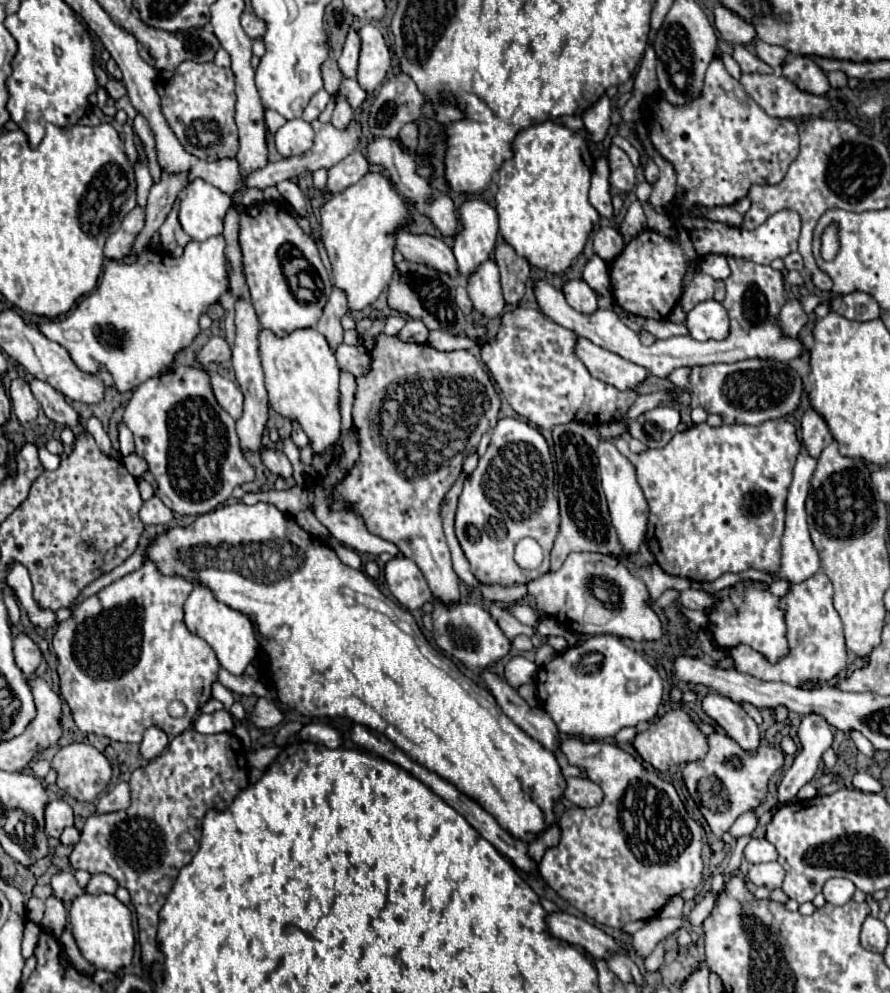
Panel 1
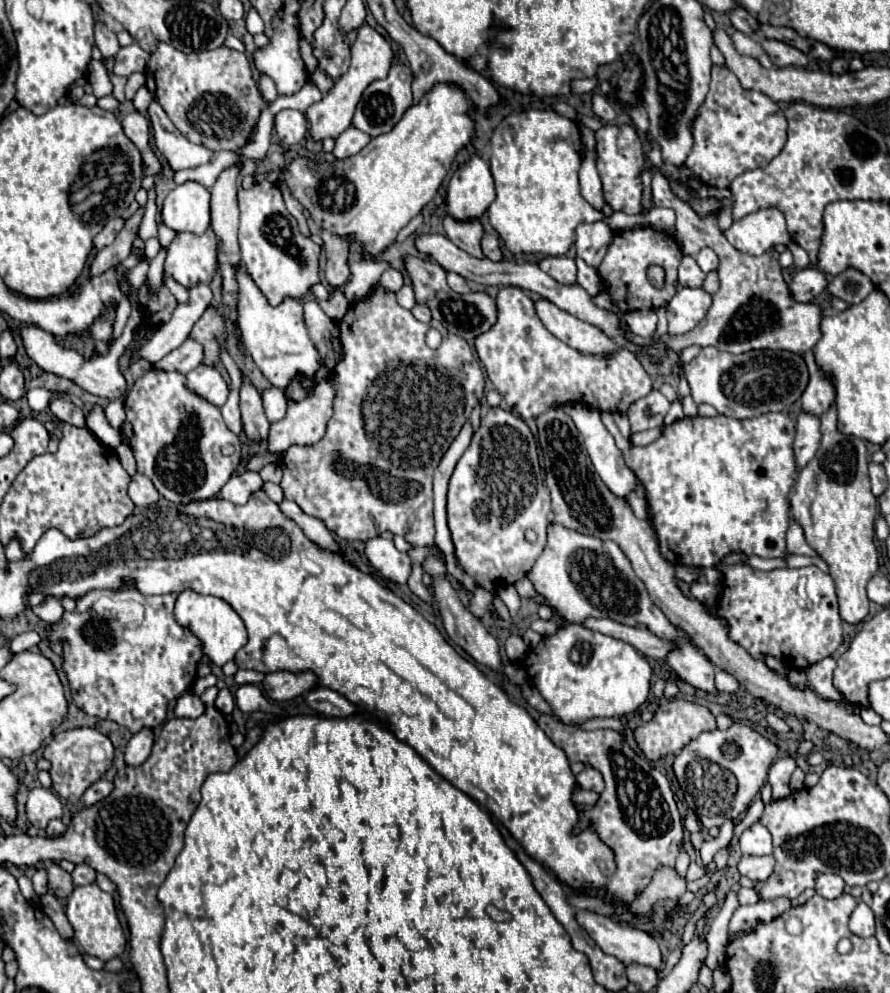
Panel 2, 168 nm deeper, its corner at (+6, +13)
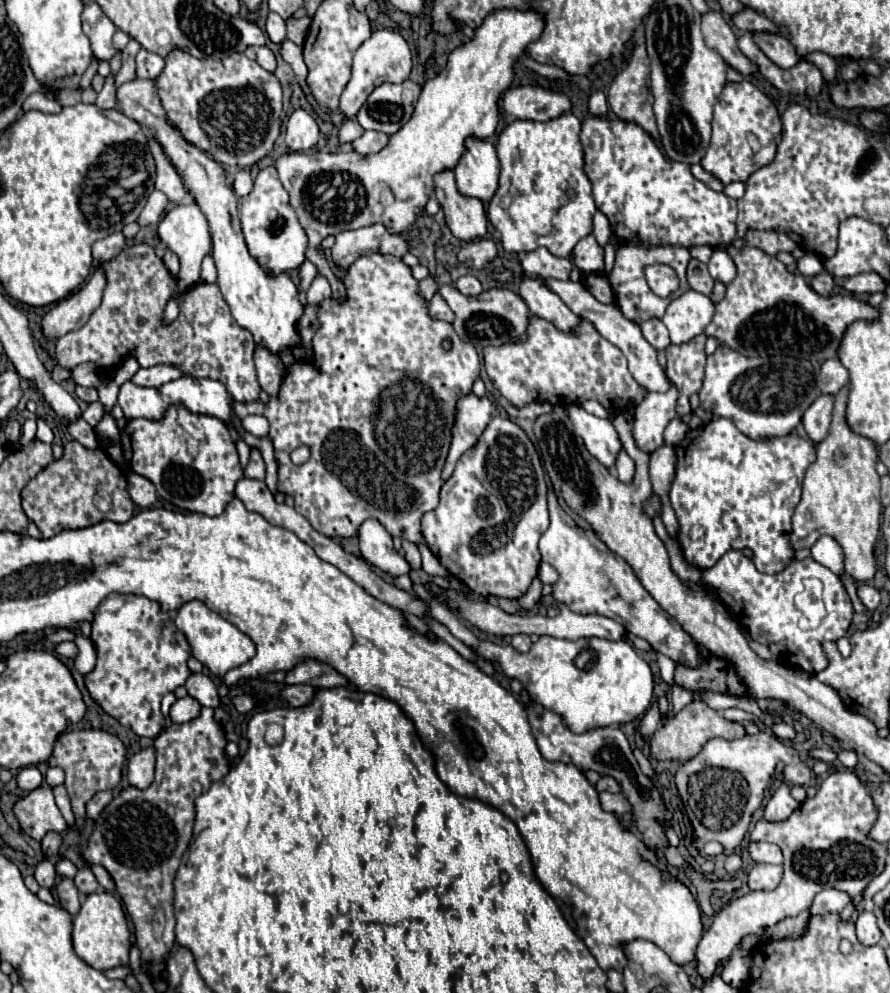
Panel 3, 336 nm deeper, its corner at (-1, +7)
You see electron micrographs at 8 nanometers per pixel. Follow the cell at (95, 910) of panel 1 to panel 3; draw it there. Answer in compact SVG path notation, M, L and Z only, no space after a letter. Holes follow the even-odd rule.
M102 891L102 893L92 893L92 895L84 897L82 909L74 917L72 945L74 945L76 955L98 971L108 971L112 967L128 965L130 931L128 931L128 923L126 923L122 905L112 893Z

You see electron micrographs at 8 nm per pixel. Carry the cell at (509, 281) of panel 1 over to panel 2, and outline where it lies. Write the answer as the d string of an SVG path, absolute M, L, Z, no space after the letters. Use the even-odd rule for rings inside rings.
M485 233L481 247L483 247L483 253L485 253L487 259L491 259L491 261L503 261L505 259L503 251L501 251L501 241L499 241L497 235Z

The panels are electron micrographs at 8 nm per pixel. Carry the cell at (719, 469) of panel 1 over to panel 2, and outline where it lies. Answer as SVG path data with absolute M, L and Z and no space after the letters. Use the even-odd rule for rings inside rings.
M603 413L601 417L607 431L615 437L627 467L645 487L649 515L659 539L659 549L669 563L715 567L729 553L757 555L765 559L787 555L785 531L791 521L787 495L797 477L791 449L795 423L787 413L763 413L759 417L741 421L725 415L685 417L671 425L663 425L661 437L645 447L631 445L621 435L611 413Z

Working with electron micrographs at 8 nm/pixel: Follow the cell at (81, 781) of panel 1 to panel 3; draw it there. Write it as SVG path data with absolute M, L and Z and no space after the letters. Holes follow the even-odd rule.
M80 729L58 735L48 765L64 769L66 773L64 787L70 795L72 811L76 817L84 817L86 803L94 797L94 793L114 789L120 783L124 761L126 761L126 747L116 735L102 729Z

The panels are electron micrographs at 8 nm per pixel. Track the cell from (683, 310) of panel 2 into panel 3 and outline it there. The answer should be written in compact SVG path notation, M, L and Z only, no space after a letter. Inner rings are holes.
M690 289L666 307L662 321L668 327L672 343L682 345L700 335L704 327L712 321L712 315L714 303L710 301L710 297Z

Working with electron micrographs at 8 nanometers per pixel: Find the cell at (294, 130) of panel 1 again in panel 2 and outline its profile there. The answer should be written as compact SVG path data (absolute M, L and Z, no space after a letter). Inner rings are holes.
M283 109L275 117L275 131L285 145L295 145L305 139L307 117L295 109Z

